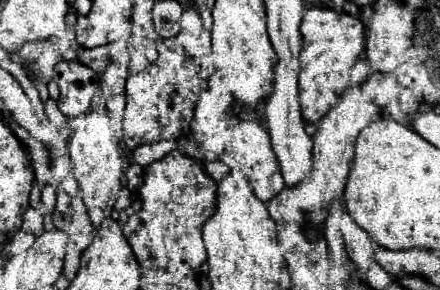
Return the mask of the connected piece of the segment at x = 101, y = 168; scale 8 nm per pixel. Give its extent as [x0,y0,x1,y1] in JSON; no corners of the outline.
[69,111,121,227]

